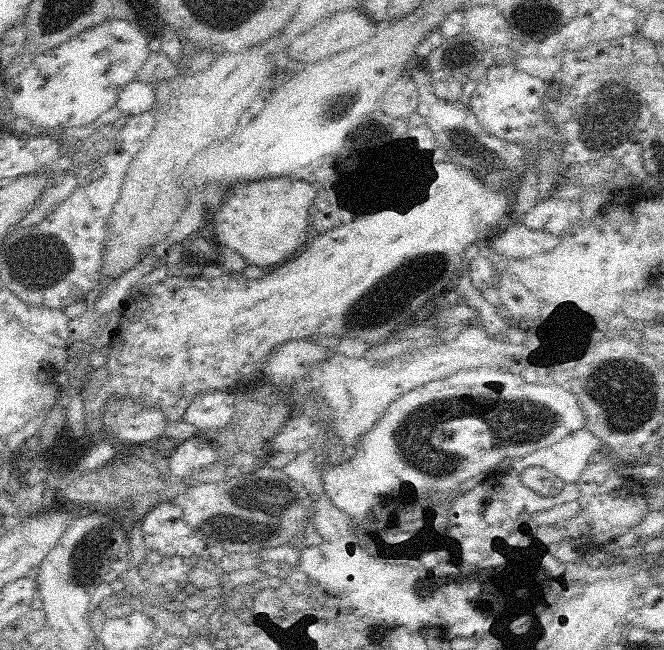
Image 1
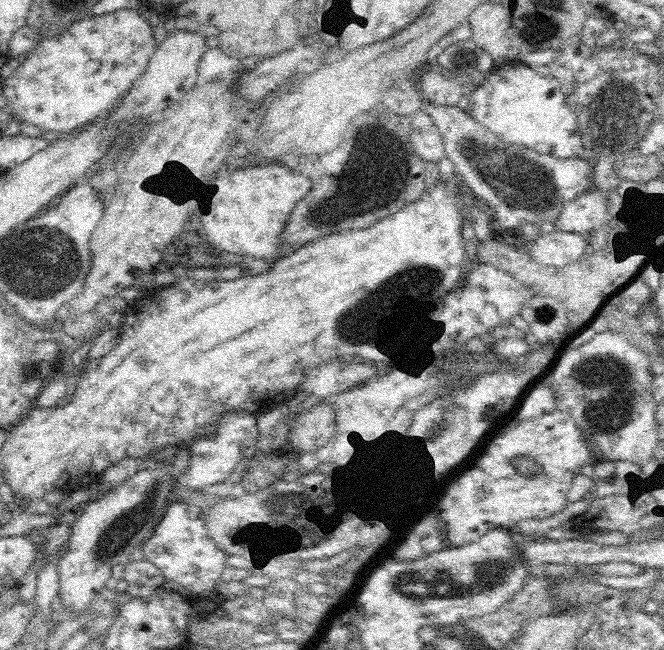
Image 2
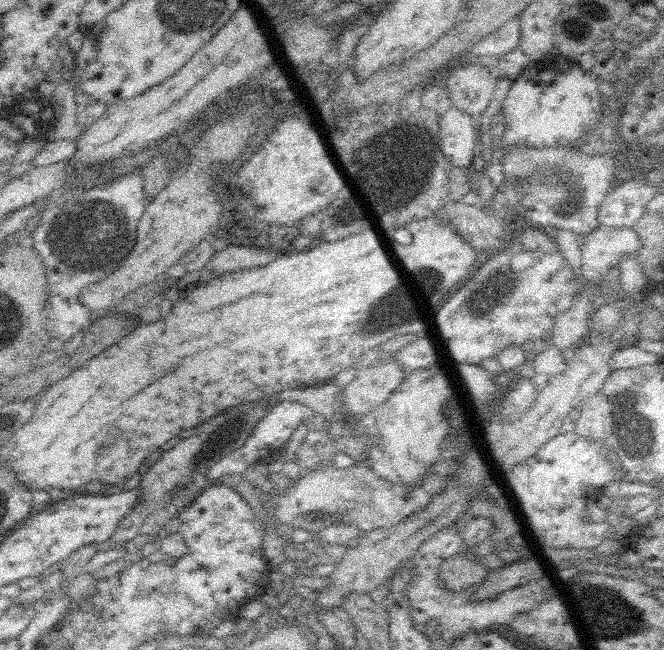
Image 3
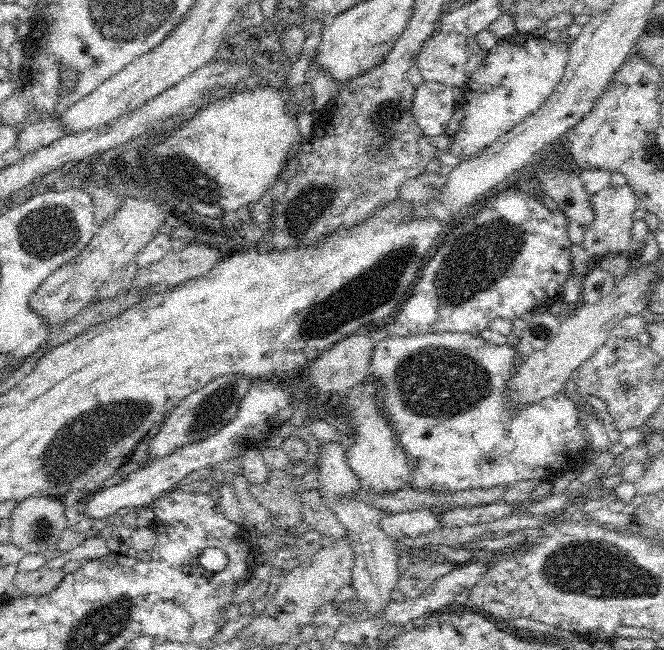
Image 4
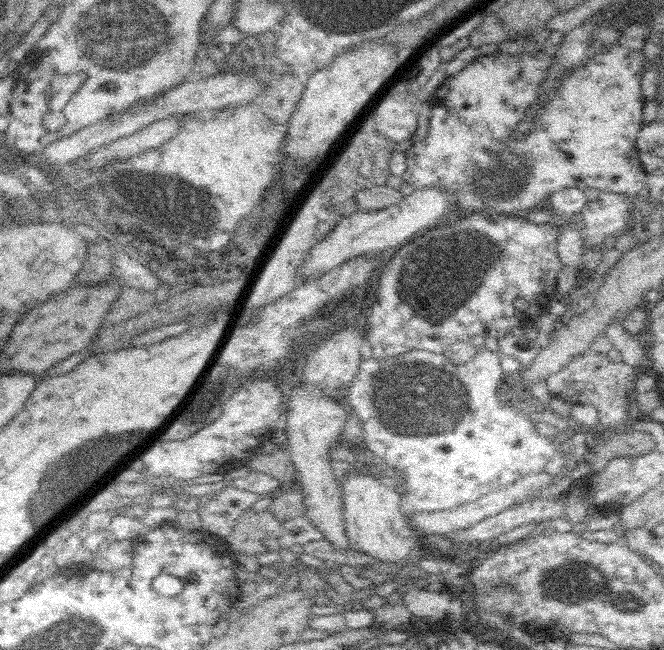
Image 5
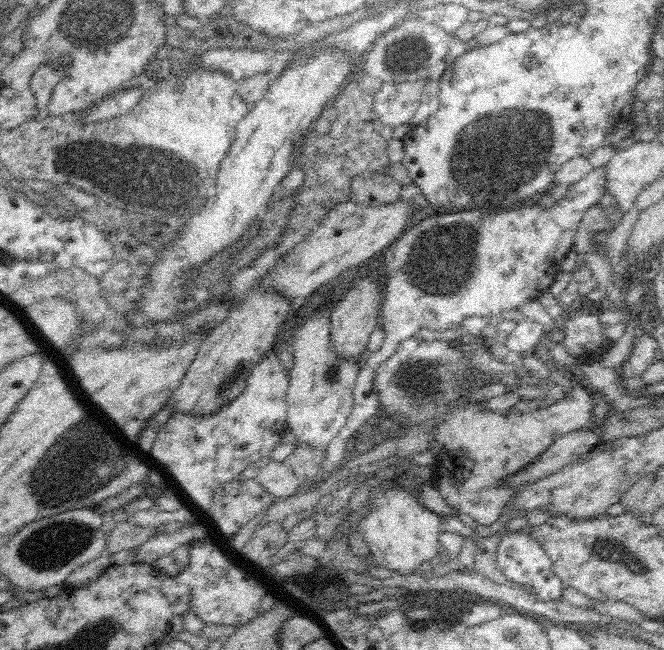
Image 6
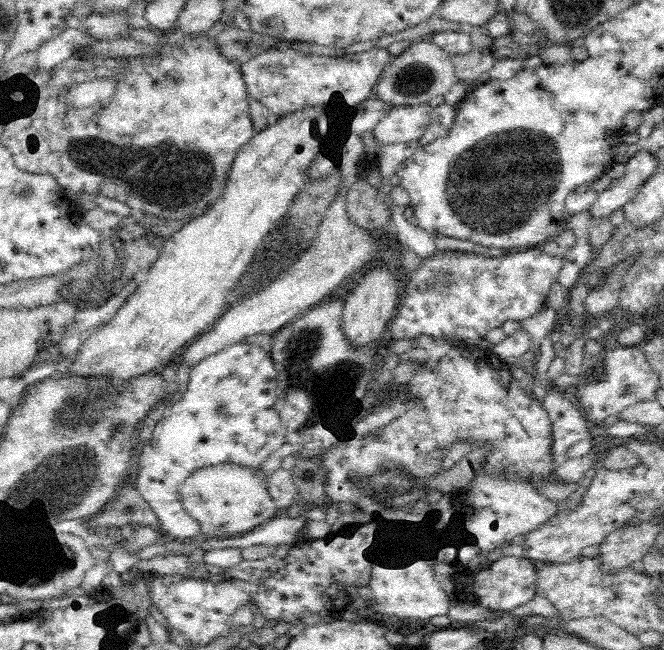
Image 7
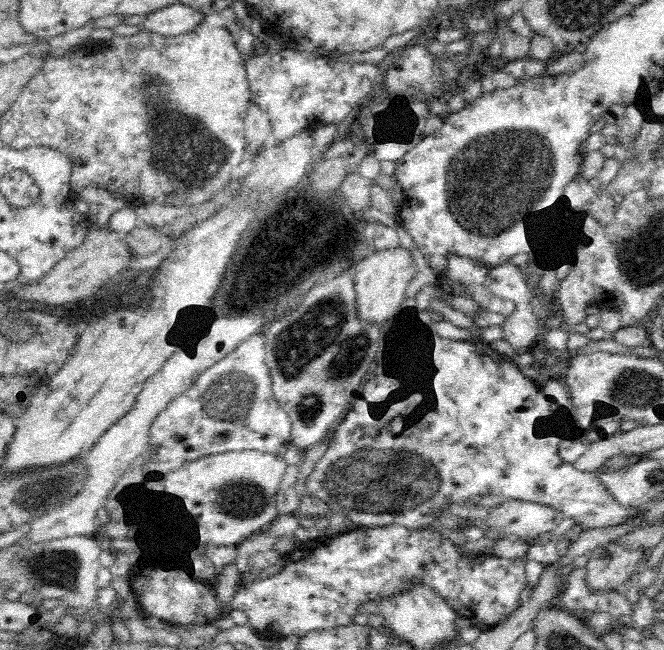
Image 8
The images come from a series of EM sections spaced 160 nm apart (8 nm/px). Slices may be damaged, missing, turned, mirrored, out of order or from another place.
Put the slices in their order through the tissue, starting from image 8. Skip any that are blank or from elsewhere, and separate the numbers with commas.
8, 7, 6, 5, 4, 3, 2, 1

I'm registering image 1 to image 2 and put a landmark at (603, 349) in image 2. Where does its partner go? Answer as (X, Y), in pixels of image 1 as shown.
(613, 358)

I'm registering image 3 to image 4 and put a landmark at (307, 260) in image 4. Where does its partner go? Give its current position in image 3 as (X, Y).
(351, 267)

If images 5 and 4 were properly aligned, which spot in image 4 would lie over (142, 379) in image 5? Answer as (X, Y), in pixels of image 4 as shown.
(144, 344)

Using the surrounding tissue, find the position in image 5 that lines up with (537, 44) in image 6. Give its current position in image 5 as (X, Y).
(537, 67)

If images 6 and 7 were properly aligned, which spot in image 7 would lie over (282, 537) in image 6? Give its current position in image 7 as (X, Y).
(279, 545)

